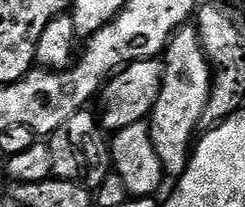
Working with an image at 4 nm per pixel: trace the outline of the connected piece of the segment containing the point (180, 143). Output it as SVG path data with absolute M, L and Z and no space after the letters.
M188 24L175 31L175 35L167 42L167 49L161 55L161 65L163 87L157 96L157 104L151 110L151 139L153 148L157 148L157 157L161 159L164 175L168 179L178 180L191 159L195 130L200 129L199 121L209 100L213 77L211 64L201 48L199 31L194 25Z

